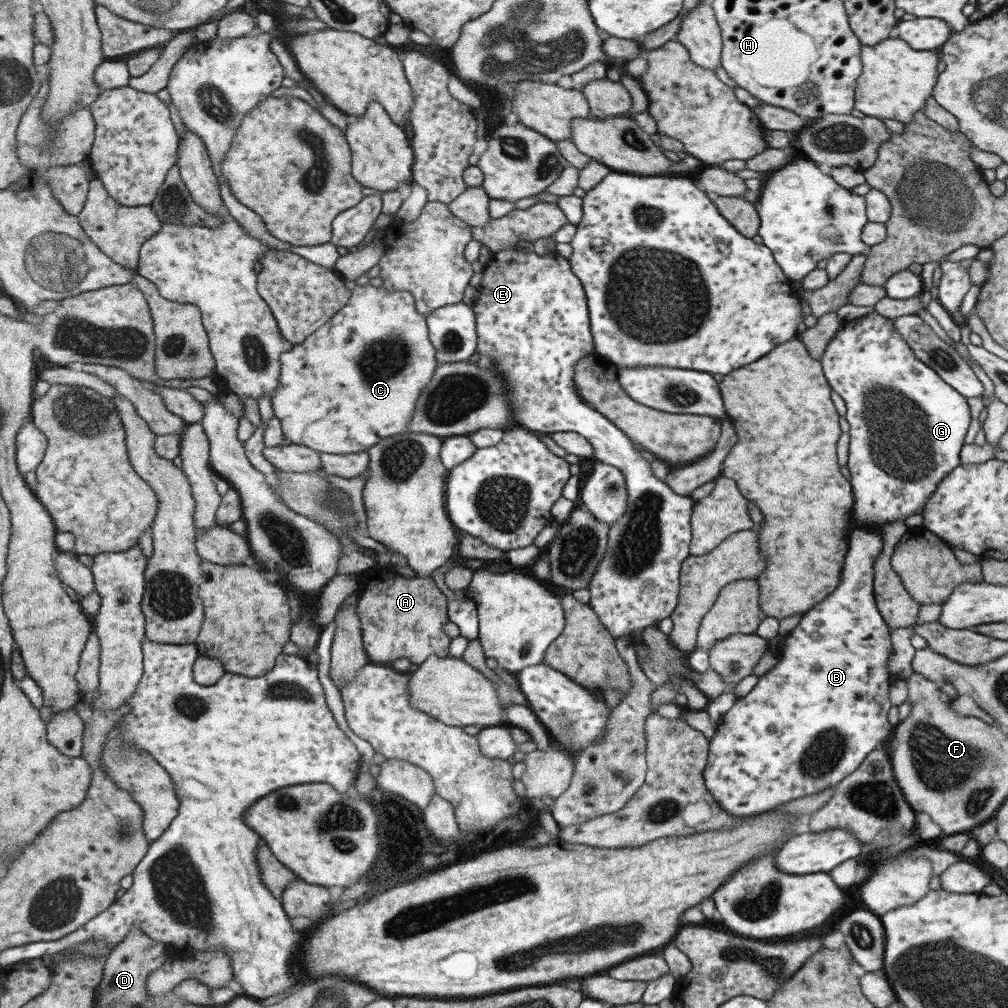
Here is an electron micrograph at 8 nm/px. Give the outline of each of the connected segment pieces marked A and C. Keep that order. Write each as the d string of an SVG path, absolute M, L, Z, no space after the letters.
M375 565L363 572L358 580L359 600L354 613L359 618L359 628L363 630L361 640L369 662L381 664L406 658L414 667L431 655L448 656L447 648L452 638L444 633L444 624L448 621L446 598L432 576L411 579L388 573L384 567Z
M360 280L345 306L305 340L278 356L279 376L270 405L282 437L315 453L350 454L366 451L385 436L407 434L416 398L438 364L424 318L415 310L414 298L408 292L385 290Z

